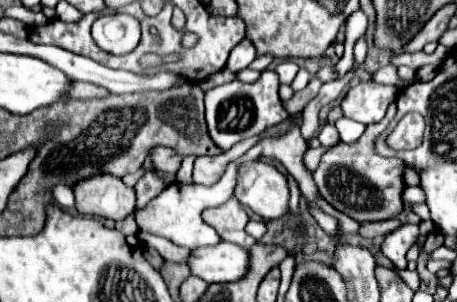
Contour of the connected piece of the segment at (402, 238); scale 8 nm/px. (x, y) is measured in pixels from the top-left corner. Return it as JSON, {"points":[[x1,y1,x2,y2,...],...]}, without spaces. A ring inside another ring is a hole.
{"points":[[401,225,399,229,395,229,393,233,389,233,383,243,381,243,381,253,393,261,393,265,397,269,407,269,407,259,405,253,409,251,409,247,415,243,419,235,419,227,417,225]]}

